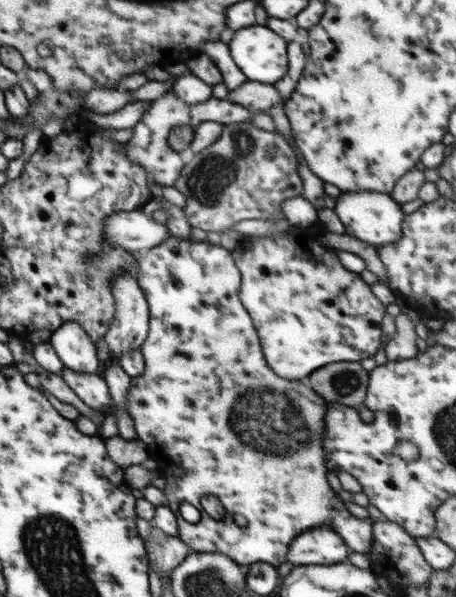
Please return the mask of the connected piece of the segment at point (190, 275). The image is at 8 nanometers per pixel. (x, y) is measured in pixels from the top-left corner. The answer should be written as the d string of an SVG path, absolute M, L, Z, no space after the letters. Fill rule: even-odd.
M169 235L162 243L159 243L156 247L152 249L145 250L136 255L137 258L137 266L136 273L137 280L139 286L142 288L142 291L145 293L148 305L149 305L149 332L145 342L140 346L141 354L143 355L143 359L145 362L144 373L140 375L140 377L132 378L132 387L130 387L130 391L128 391L128 413L130 417L133 419L134 428L136 429L136 434L138 435L139 441L144 441L147 445L147 450L149 453L149 458L156 461L158 475L159 477L163 477L166 479L166 487L163 489L164 496L168 498L168 507L169 509L178 514L178 506L180 503L187 502L193 505L198 511L201 513L201 519L197 523L189 523L184 520L181 515L177 516L177 526L178 533L177 536L184 542L186 545L189 545L193 552L222 552L226 555L229 555L236 563L239 563L243 567L248 567L252 563L269 563L272 567L278 568L282 563L287 561L287 553L292 540L296 537L296 535L300 535L302 531L306 531L306 529L310 529L310 527L318 527L318 525L326 525L330 526L333 530L336 530L341 538L346 542L346 545L349 547L350 551L356 551L356 553L363 553L368 555L370 548L373 546L373 523L374 520L362 520L353 516L349 513L348 509L345 507L344 503L340 498L336 496L334 490L328 484L328 478L326 477L326 472L329 471L329 466L327 463L328 459L325 457L325 451L323 450L322 438L324 438L324 419L326 417L326 401L322 399L318 393L314 393L310 387L306 387L302 383L302 381L290 381L288 379L282 379L278 377L278 375L274 374L274 371L270 370L268 367L268 363L266 363L266 359L264 359L264 352L262 351L262 346L259 340L259 335L257 334L254 322L250 317L250 314L246 311L246 308L242 305L241 299L239 298L239 290L241 289L241 271L238 269L236 263L234 263L232 251L226 250L222 246L217 246L216 244L210 244L210 242L200 242L194 241L190 239L179 238L176 236ZM205 495L214 495L219 500L222 506L226 508L226 514L224 519L215 520L210 517L206 511L201 507L200 499Z

